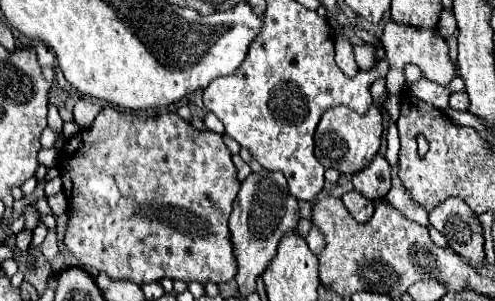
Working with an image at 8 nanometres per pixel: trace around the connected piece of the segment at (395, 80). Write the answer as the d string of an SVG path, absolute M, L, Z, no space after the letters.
M386 21L382 43L386 49L386 57L390 59L390 71L386 75L386 87L390 95L398 95L402 87L402 71L406 63L414 63L422 69L424 77L438 83L438 85L448 85L450 79L456 75L454 65L448 57L448 45L444 37L436 29L424 29L424 27L414 27L414 25L404 25L396 21Z

